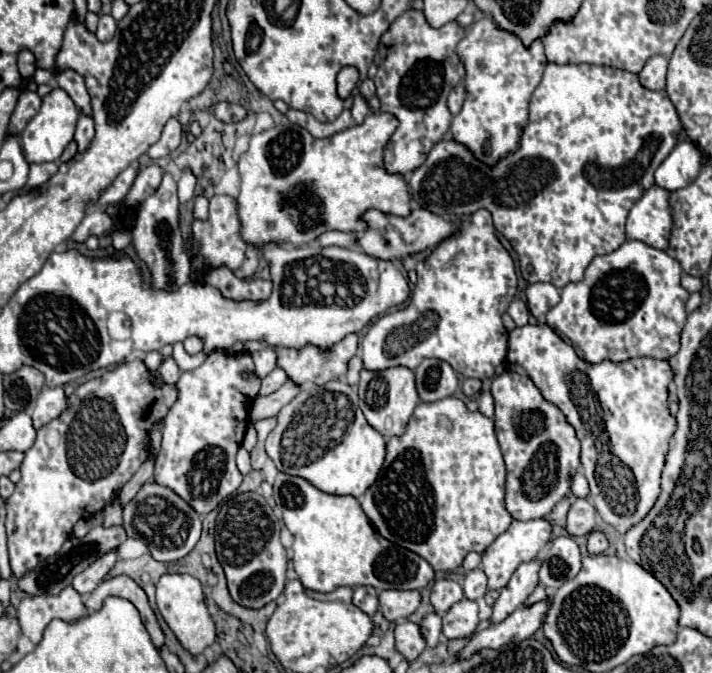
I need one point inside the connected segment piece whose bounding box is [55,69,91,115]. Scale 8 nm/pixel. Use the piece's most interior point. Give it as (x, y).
(72, 83)

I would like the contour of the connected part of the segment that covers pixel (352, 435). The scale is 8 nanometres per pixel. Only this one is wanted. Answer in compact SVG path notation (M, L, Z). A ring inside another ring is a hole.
M333 379L323 387L315 383L305 383L303 387L305 389L277 413L277 425L265 441L267 455L273 459L275 467L281 473L303 477L323 493L353 495L353 497L363 495L375 483L375 477L379 475L379 469L383 465L385 457L383 435L367 423L367 419L359 409L357 393L345 381Z

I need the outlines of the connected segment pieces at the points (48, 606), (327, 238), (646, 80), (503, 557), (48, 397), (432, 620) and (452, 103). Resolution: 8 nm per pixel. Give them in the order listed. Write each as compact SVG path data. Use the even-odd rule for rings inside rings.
M65 587L59 595L51 597L51 595L43 595L43 597L25 597L17 609L17 619L19 619L19 625L21 625L21 631L25 637L31 639L31 643L39 643L41 639L41 633L43 629L49 625L49 621L53 619L63 619L67 623L75 623L83 617L87 617L89 611L85 607L85 603L81 601L81 595L73 589L73 587Z
M327 231L321 235L321 245L339 245L339 247L357 247L357 235L355 233L341 233L341 231Z
M655 55L641 69L639 81L645 89L659 91L659 89L665 89L665 75L667 75L667 59L661 55Z
M547 517L531 519L531 521L513 521L505 533L501 533L481 555L483 571L489 579L489 589L503 589L511 579L513 571L519 563L531 561L537 557L541 547L551 539L551 521Z
M45 387L39 393L39 399L33 409L35 429L39 429L39 427L47 425L49 421L53 421L55 417L59 417L65 407L67 407L67 397L65 397L63 387Z
M429 613L421 623L421 633L423 633L427 645L435 647L439 643L439 635L441 635L441 617L437 613Z
M457 85L451 93L449 93L449 111L453 115L457 115L463 107L463 101L465 101L465 87L463 85Z

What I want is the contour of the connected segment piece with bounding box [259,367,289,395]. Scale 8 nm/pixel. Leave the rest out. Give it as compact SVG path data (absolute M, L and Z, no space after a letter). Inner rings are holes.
M275 367L275 369L273 369L273 371L263 379L259 395L269 395L269 393L273 393L273 391L279 389L287 379L289 379L287 373L285 373L281 367Z

